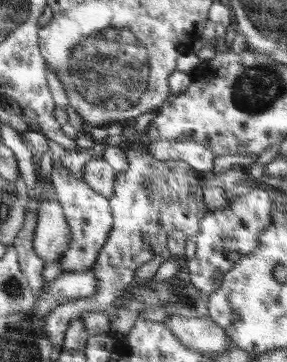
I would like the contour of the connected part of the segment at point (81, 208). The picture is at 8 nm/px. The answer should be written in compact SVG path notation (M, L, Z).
M58 159L53 161L51 181L56 191L56 199L71 230L69 249L57 262L62 265L62 273L90 270L113 227L110 202L98 192L94 192L83 178L70 173Z

